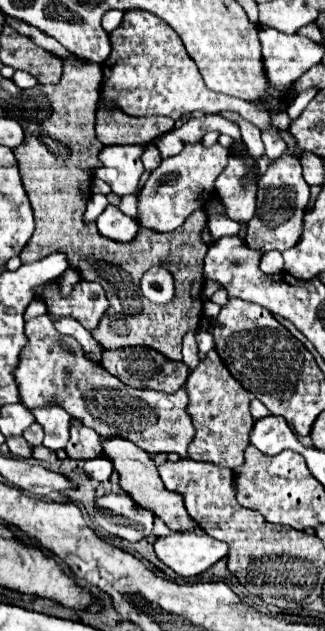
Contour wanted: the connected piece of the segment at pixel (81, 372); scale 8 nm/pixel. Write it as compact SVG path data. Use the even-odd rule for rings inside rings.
M46 314L28 320L24 332L28 336L28 344L24 346L24 352L20 352L16 382L20 388L20 400L26 408L60 406L72 418L96 430L104 440L124 438L148 454L176 452L180 458L188 458L186 448L192 442L194 428L186 412L188 396L184 388L176 394L164 394L154 390L134 390L122 384L116 376L104 370L100 362L90 360L76 338L58 334ZM138 398L148 402L138 402Z

